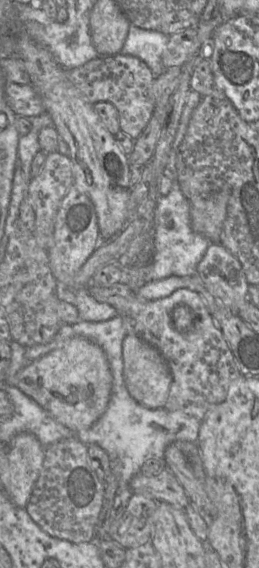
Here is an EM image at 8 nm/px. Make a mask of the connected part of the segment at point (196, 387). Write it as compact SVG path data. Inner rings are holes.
M122 283L87 286L90 295L111 305L123 320L127 334L135 335L157 348L171 371L172 384L164 408L182 411L200 422L211 408L225 401L234 380L241 376L235 358L221 329L211 316L201 295L179 289L155 301L140 299L137 292Z

